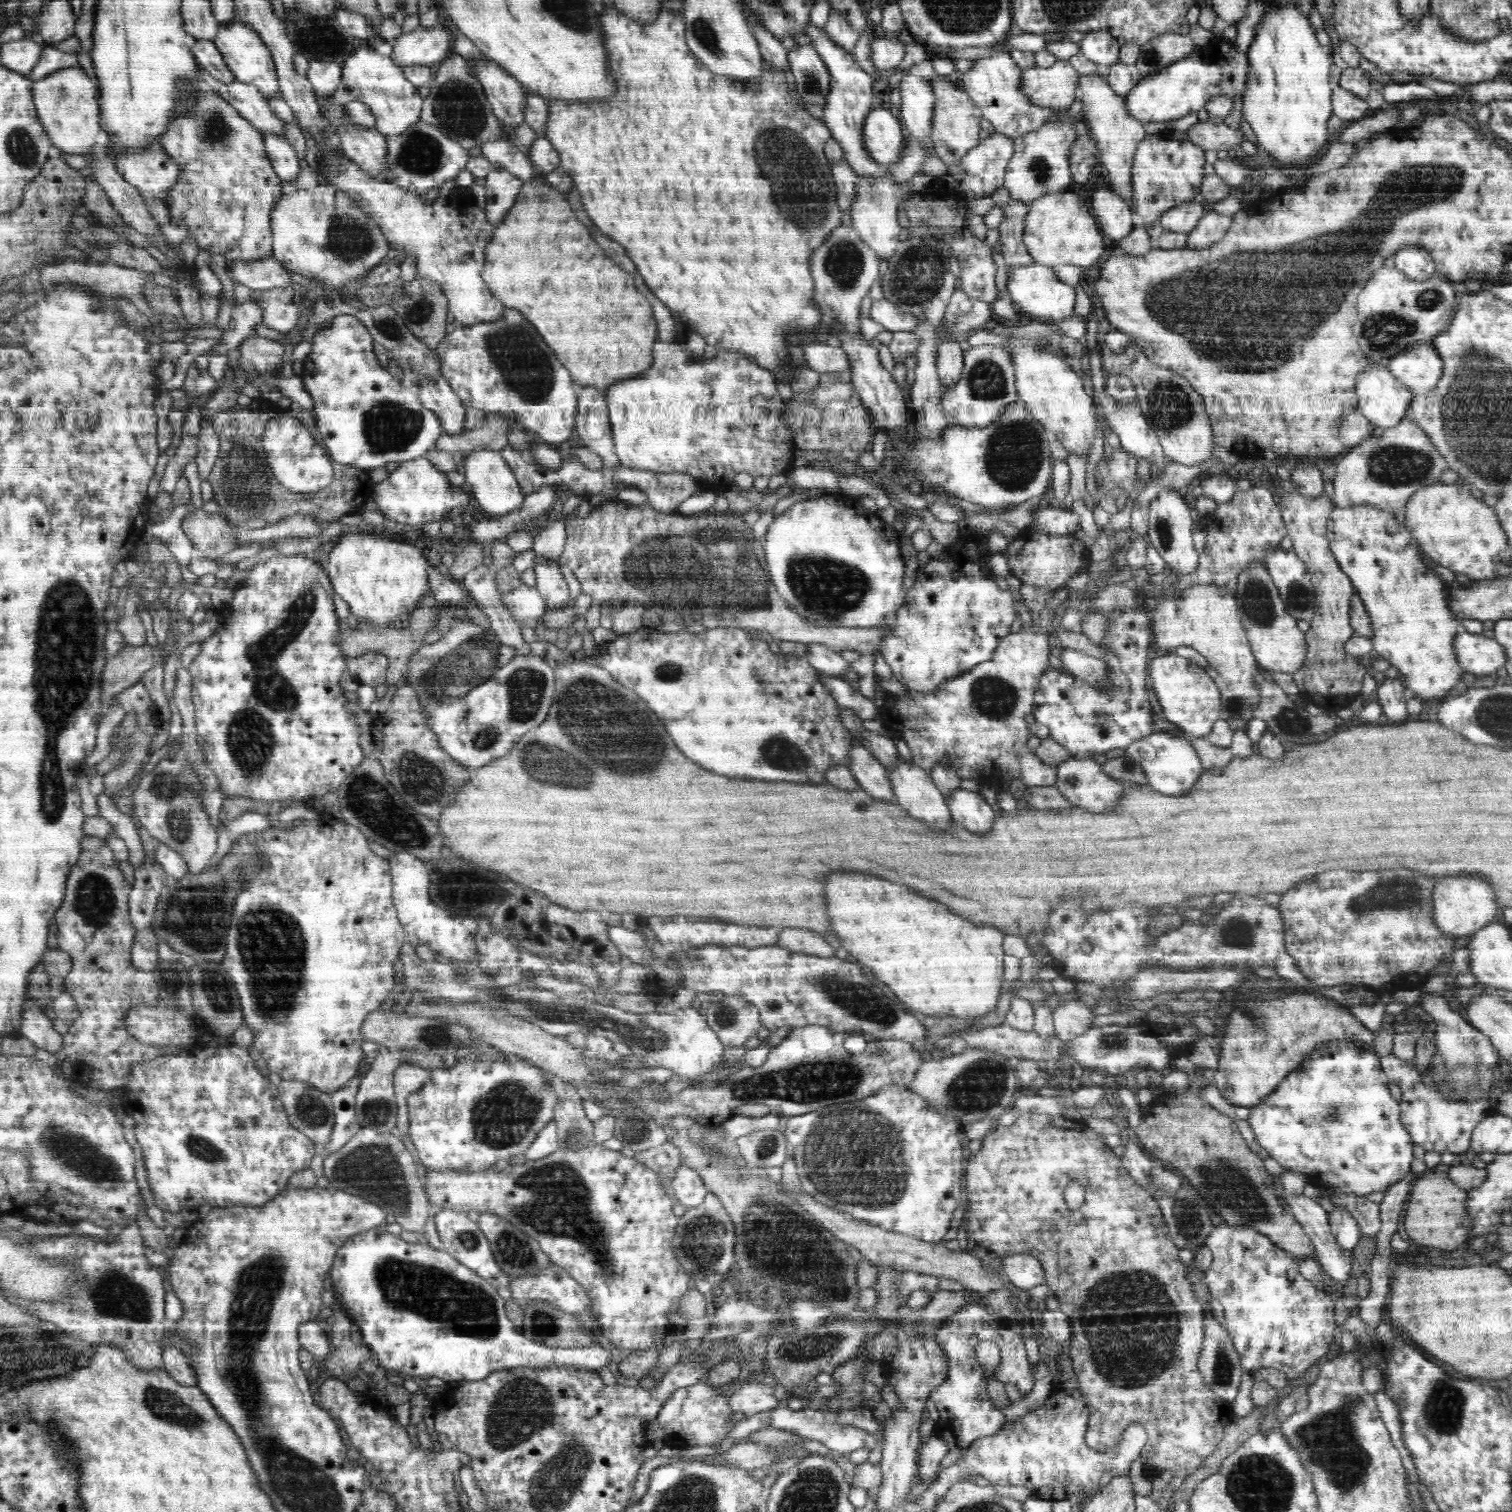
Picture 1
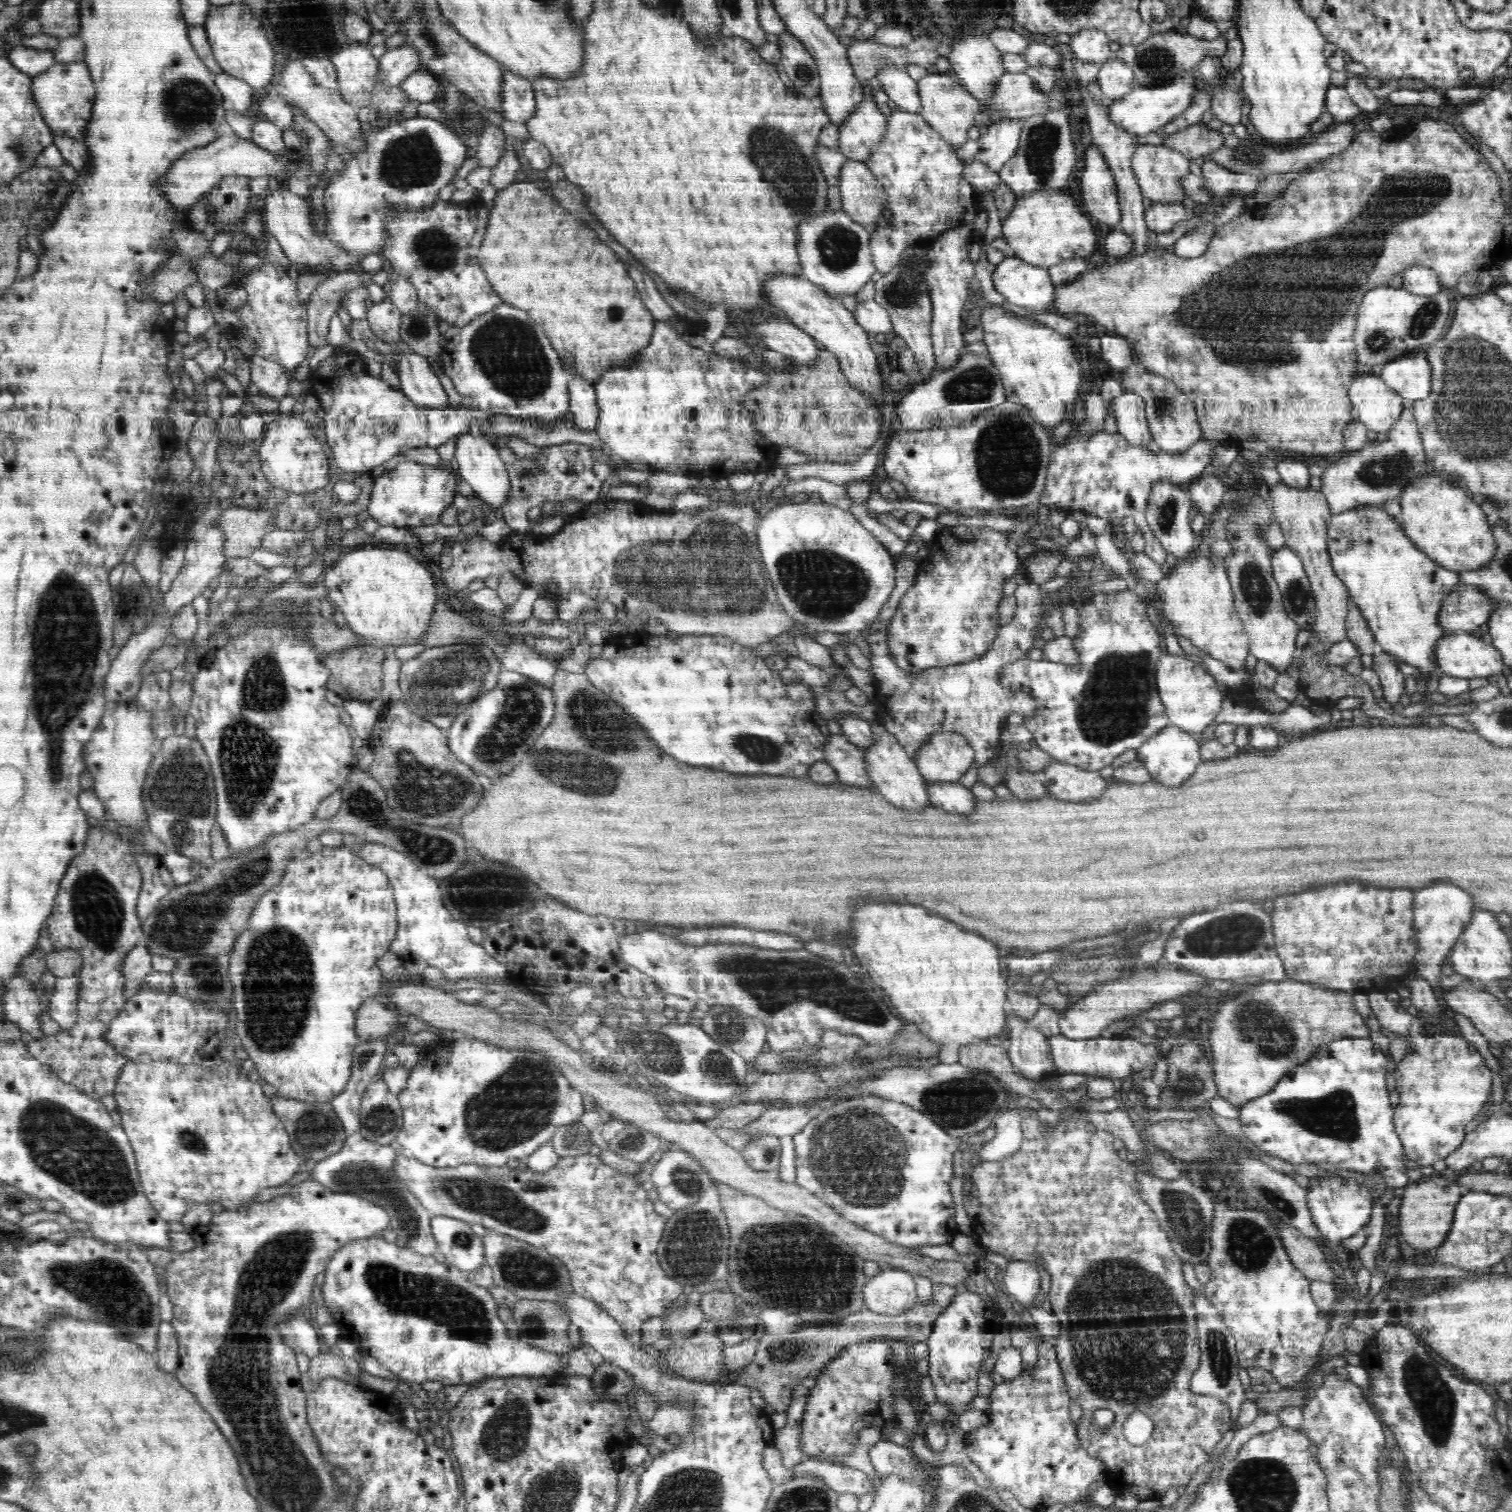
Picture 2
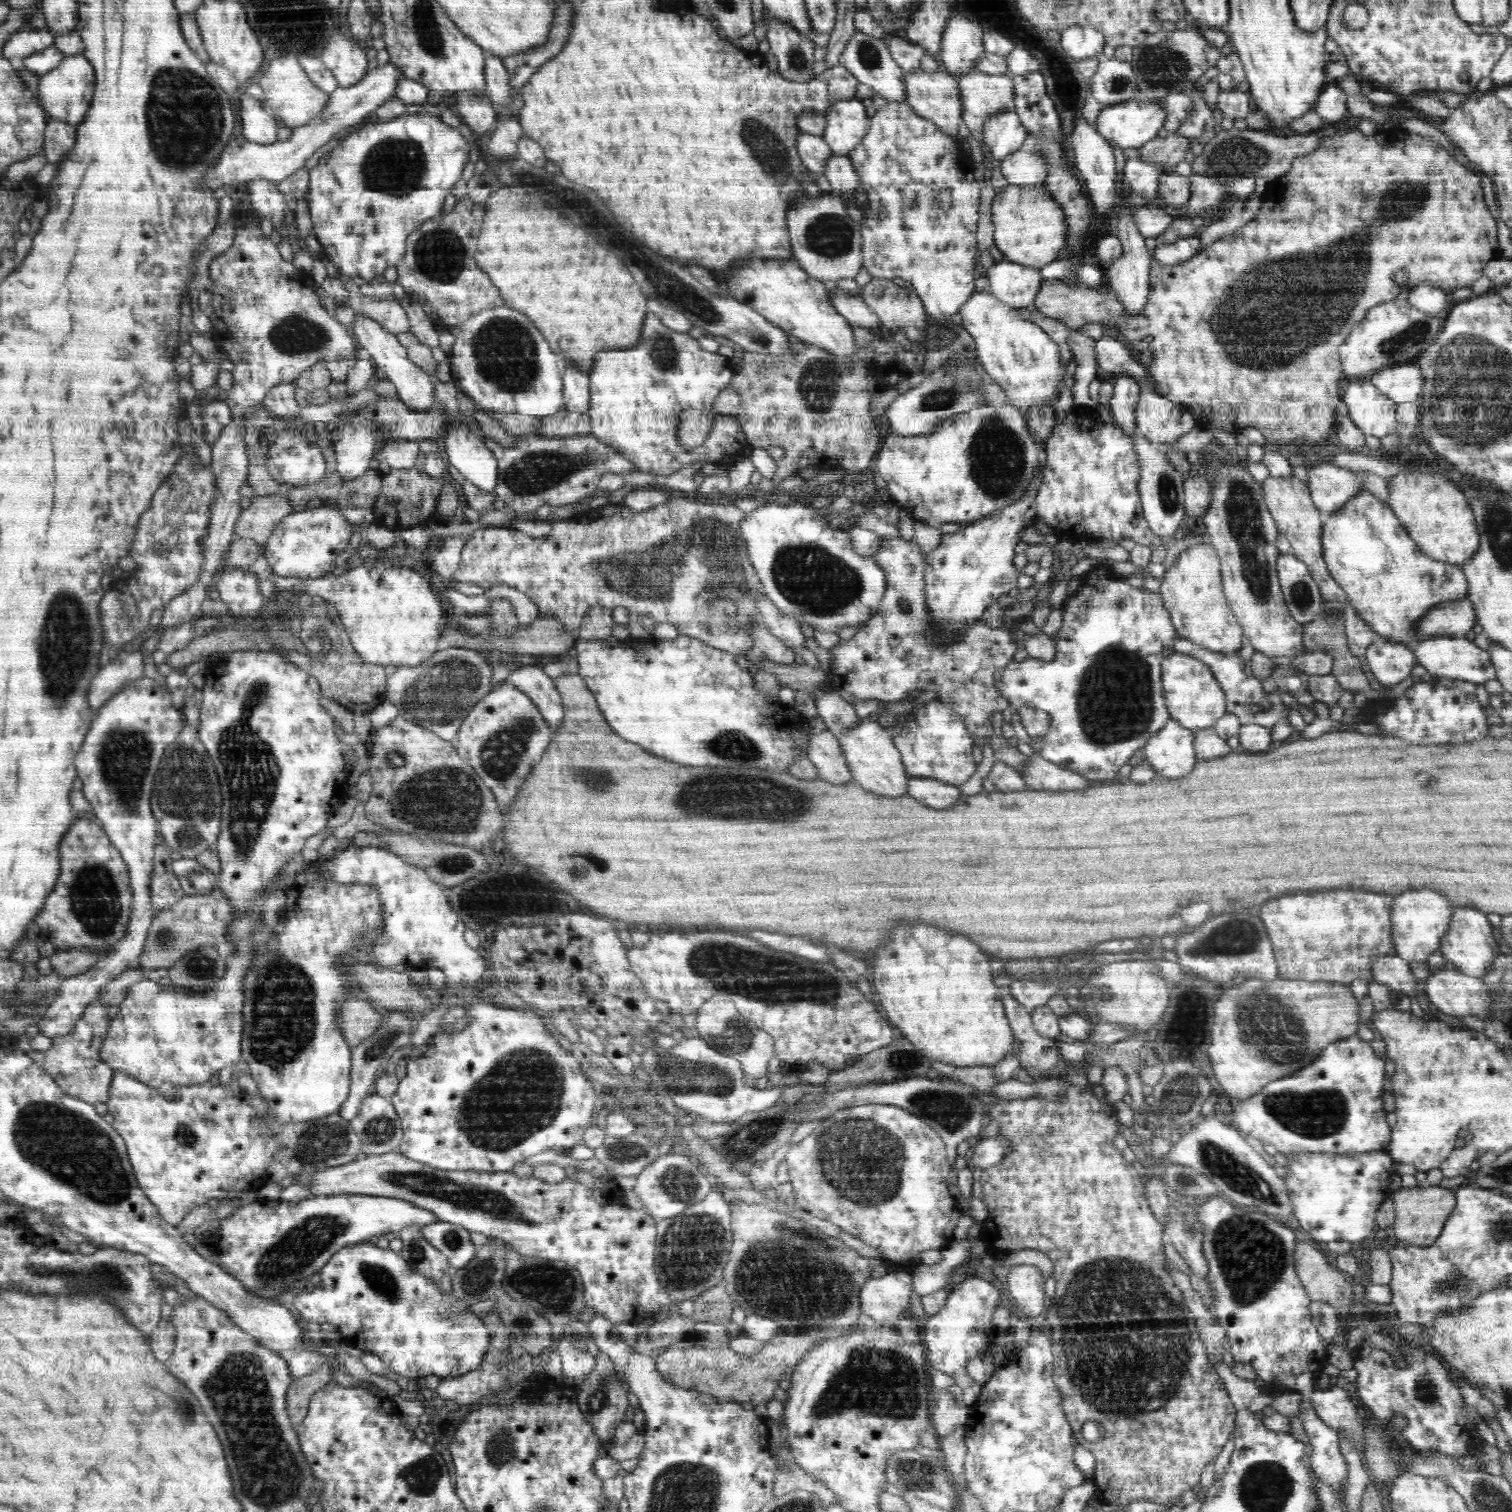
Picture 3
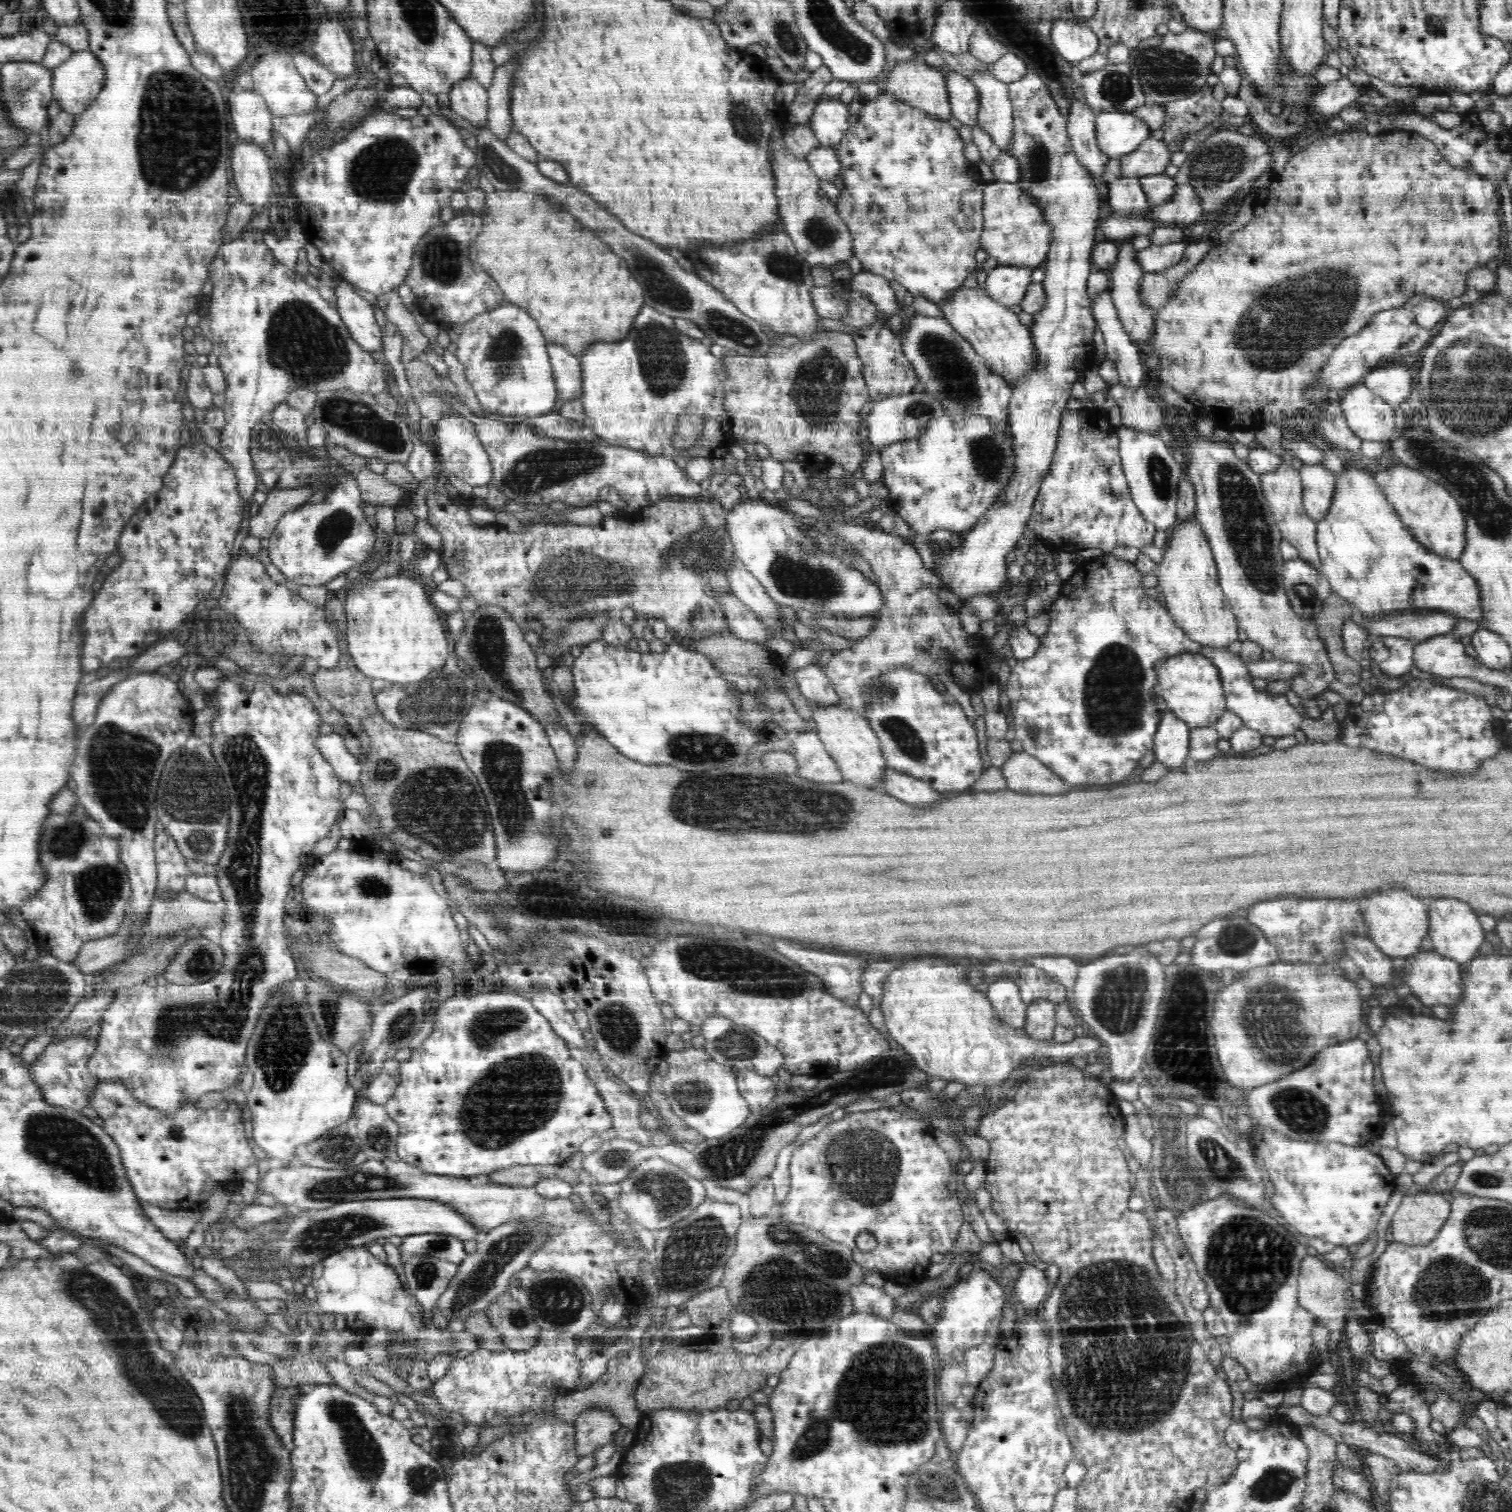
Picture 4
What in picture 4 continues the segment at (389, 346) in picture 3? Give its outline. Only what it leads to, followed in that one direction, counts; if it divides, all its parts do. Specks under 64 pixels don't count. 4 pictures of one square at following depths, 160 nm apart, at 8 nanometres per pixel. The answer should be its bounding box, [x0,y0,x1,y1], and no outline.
[333,279,384,352]

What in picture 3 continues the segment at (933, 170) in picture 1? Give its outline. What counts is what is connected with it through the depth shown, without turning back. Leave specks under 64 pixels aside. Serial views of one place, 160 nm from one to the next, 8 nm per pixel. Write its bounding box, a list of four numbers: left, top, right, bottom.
[840,29,905,102]

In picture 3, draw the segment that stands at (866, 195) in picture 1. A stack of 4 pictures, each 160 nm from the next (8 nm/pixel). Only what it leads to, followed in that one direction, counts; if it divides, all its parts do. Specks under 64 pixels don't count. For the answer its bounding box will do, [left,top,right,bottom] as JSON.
[824,154,860,200]

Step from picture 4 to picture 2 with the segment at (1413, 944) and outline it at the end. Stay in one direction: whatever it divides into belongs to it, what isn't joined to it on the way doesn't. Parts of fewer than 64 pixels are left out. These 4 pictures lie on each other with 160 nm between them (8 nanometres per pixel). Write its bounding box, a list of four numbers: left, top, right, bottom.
[1413,882,1476,987]

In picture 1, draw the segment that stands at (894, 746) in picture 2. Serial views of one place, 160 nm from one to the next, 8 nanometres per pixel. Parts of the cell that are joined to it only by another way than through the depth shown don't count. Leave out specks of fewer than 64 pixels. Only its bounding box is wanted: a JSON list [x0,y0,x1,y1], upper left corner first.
[887,757,952,828]

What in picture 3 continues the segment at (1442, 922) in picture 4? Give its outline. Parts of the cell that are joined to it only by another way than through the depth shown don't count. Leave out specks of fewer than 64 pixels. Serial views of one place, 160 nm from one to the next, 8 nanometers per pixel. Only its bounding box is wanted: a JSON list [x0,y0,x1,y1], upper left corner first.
[1439,908,1500,978]

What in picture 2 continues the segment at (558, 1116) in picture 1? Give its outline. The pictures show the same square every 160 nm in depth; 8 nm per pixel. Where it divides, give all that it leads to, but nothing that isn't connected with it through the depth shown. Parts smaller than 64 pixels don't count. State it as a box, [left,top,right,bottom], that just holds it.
[551,1120,592,1158]

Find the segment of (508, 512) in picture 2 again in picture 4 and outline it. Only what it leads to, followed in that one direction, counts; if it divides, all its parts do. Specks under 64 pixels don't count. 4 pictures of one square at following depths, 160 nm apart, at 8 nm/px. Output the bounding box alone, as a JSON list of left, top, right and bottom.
[414,391,703,511]

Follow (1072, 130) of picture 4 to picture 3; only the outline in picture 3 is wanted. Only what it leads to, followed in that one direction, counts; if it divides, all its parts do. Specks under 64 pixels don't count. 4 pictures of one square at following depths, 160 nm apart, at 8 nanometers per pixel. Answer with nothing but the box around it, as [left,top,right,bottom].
[1072,117,1119,214]

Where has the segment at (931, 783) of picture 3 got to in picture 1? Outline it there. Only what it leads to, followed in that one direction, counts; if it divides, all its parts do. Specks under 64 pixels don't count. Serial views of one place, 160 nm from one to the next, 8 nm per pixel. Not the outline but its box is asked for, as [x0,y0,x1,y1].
[945,788,996,834]

